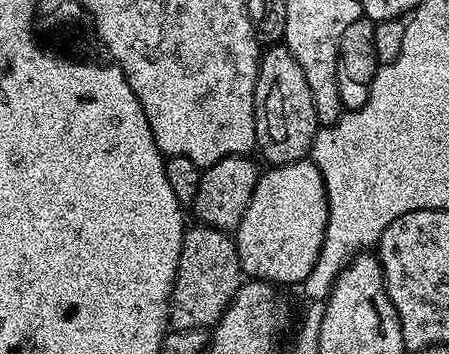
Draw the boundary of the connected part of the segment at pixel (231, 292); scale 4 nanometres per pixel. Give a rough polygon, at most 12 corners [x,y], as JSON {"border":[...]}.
{"border":[[184,231],[169,324],[218,324],[245,282],[234,239]]}

